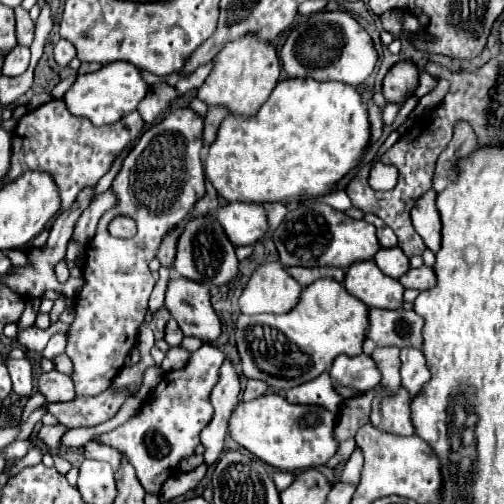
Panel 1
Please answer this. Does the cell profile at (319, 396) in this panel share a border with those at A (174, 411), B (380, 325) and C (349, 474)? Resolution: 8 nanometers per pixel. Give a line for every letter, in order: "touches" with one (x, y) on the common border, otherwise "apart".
A: apart
B: apart
C: apart

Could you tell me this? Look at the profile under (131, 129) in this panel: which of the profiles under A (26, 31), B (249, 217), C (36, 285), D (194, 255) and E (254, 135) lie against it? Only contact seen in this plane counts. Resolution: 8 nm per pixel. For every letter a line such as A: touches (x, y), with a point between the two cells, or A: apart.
A: apart
B: apart
C: touches (77, 197)
D: apart
E: apart

